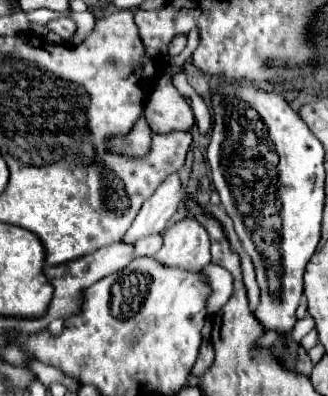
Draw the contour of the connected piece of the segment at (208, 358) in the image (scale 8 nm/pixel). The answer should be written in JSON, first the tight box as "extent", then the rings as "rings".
{"extent":[191,341,213,377],"rings":[[[203,341],[201,349],[199,349],[199,357],[197,357],[195,365],[193,365],[191,375],[195,375],[195,377],[201,375],[211,363],[213,363],[213,347],[211,347],[211,341]]]}

